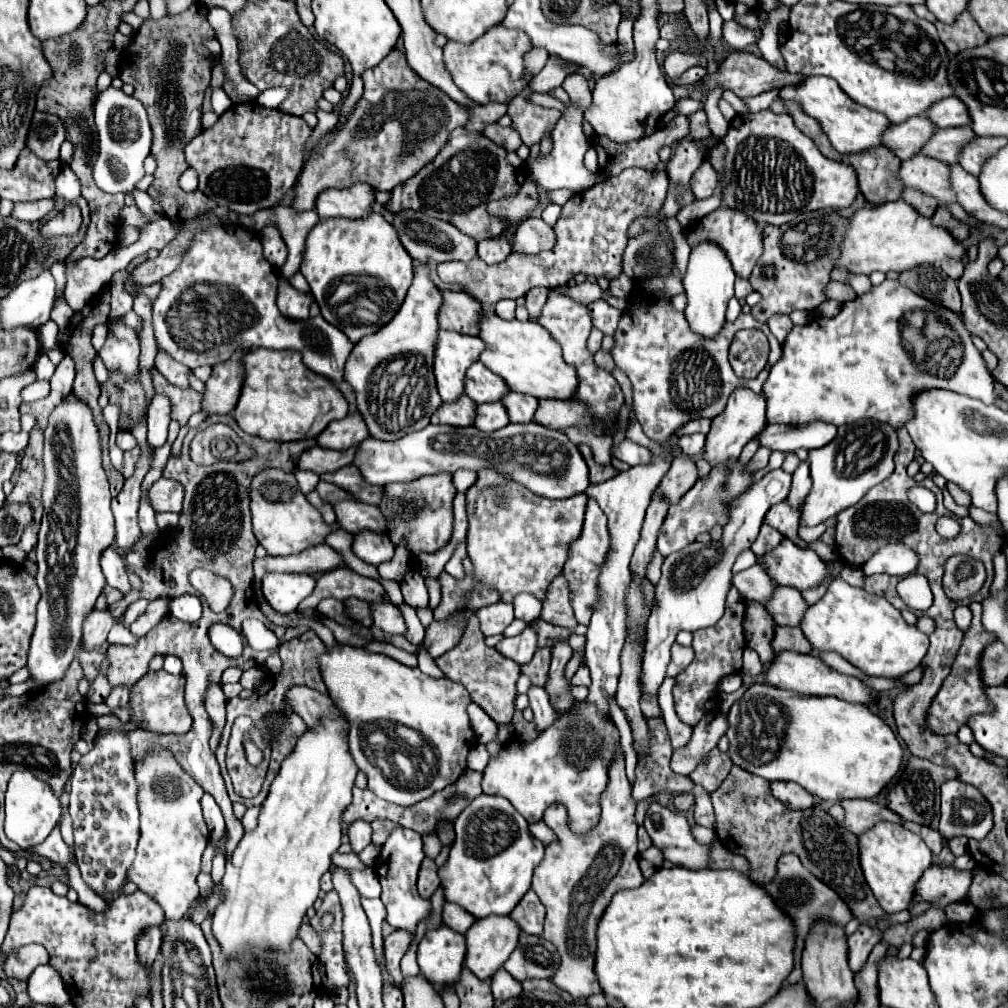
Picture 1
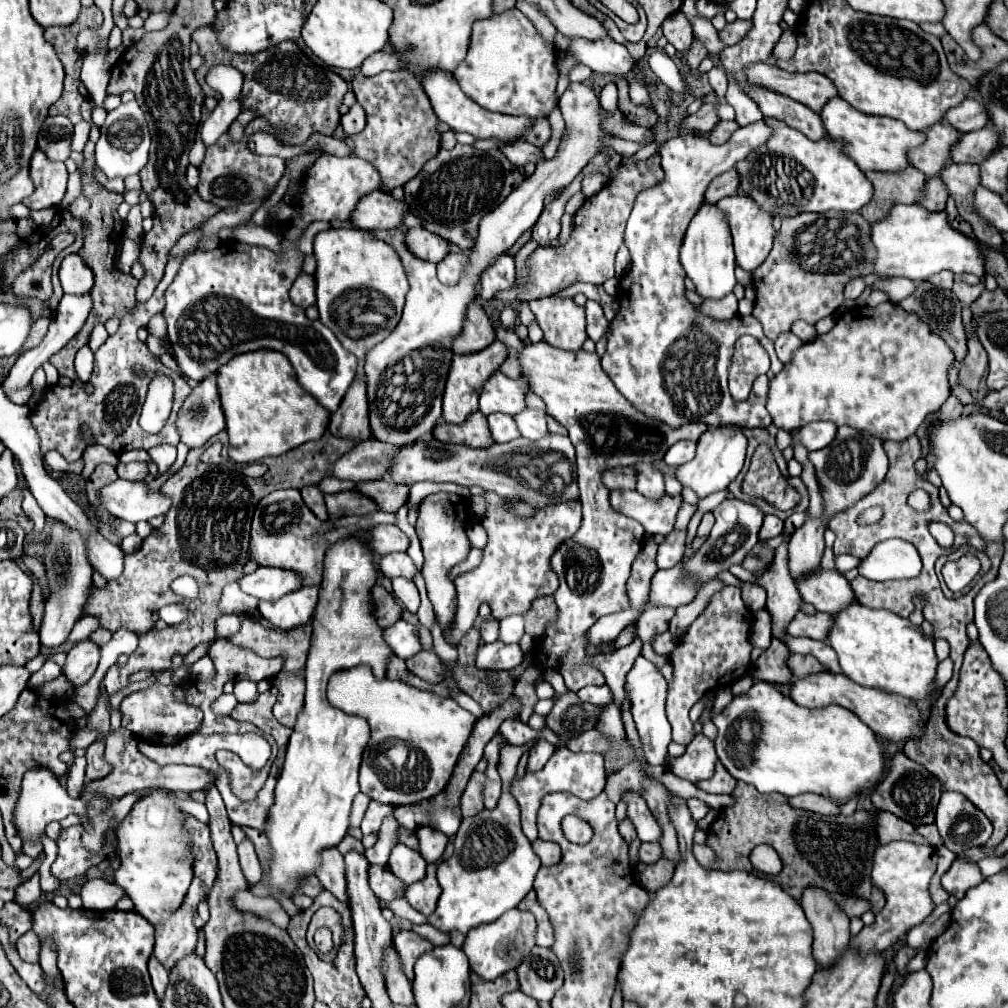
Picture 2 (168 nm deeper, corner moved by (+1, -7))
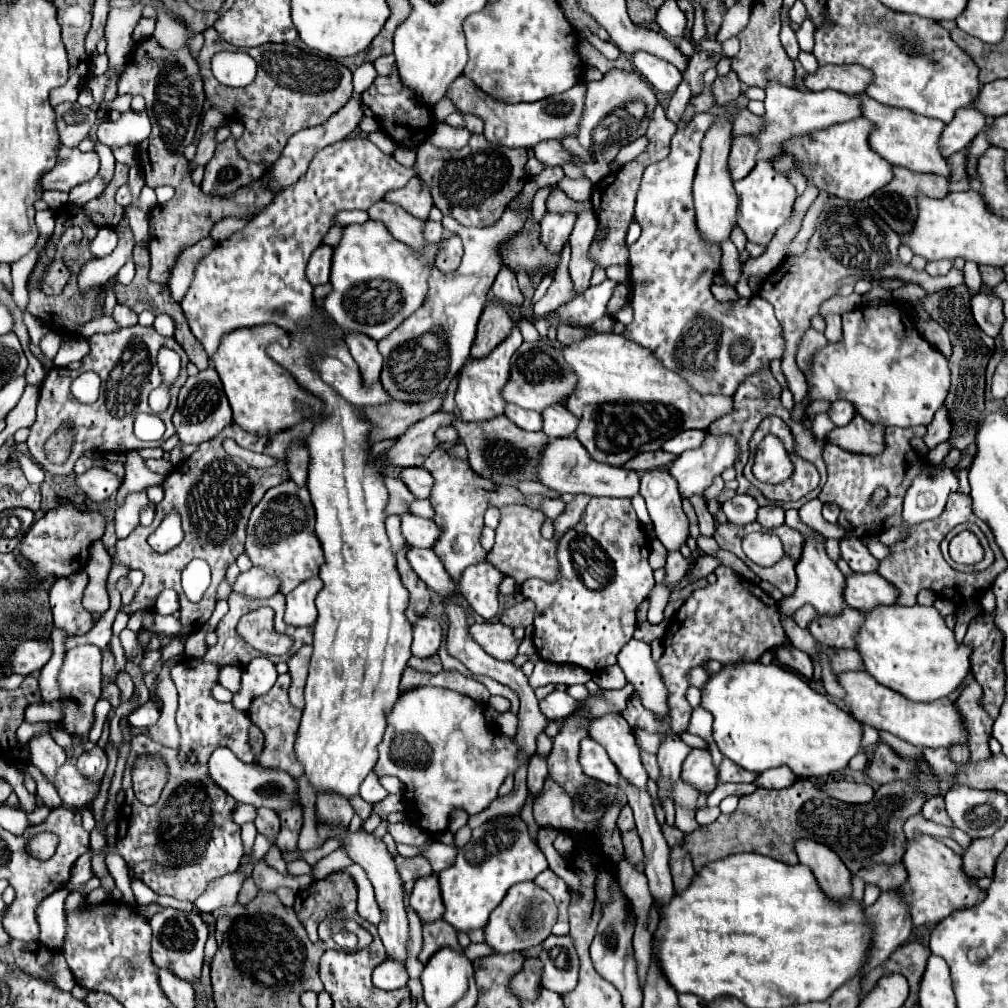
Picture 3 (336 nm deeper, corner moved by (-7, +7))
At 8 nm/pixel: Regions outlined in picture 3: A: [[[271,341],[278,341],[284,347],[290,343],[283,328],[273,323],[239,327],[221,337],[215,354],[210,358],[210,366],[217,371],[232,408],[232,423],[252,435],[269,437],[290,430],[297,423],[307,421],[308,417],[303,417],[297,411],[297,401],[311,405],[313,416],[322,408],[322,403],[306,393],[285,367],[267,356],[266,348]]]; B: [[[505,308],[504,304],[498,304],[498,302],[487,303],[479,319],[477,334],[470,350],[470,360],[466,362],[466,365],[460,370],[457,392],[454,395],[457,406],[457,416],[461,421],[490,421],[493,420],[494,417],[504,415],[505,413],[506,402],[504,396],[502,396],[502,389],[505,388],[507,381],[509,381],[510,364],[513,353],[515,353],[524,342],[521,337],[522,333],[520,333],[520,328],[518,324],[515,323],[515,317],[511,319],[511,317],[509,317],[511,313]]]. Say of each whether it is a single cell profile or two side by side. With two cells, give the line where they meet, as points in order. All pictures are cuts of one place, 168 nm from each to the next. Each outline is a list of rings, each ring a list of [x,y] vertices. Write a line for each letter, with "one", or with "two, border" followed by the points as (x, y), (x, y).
A: one
B: two, border (515, 323), (506, 337), (488, 354), (481, 358), (470, 358)

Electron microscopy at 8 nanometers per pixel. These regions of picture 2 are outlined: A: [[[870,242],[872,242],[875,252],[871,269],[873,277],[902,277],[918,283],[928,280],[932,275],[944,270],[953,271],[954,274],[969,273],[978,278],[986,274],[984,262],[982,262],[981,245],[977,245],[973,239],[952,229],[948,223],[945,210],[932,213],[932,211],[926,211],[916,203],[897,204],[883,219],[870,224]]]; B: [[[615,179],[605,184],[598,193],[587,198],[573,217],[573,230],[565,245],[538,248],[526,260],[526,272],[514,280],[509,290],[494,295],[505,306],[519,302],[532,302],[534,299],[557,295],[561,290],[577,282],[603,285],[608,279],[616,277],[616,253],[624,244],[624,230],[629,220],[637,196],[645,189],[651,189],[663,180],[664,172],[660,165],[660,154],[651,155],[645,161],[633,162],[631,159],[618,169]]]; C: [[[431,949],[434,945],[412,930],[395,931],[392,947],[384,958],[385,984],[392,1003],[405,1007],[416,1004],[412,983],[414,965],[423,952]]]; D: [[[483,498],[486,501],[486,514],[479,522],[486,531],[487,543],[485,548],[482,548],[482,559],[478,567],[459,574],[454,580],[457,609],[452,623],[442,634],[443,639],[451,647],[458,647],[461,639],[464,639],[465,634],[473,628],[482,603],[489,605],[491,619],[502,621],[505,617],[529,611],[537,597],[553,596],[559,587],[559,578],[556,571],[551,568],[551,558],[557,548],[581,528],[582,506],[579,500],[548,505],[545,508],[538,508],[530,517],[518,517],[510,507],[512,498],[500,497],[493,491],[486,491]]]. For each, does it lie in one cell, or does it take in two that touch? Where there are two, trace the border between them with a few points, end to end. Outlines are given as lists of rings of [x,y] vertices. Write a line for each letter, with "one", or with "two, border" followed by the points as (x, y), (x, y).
A: one
B: one
C: two, border (392, 946), (399, 960), (401, 971), (411, 981)
D: one

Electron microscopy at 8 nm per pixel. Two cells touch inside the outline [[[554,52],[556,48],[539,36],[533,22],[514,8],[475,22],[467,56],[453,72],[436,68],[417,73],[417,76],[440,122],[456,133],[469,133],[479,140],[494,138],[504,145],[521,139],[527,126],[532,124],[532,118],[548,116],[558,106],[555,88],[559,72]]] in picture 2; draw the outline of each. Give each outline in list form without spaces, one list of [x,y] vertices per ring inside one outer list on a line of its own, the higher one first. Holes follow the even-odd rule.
[[[514,8],[475,22],[467,56],[452,74],[467,97],[491,112],[548,116],[558,106],[555,88],[559,72],[554,52],[556,48],[539,36],[533,22]]]
[[[436,68],[435,70],[425,70],[417,73],[417,76],[431,101],[431,106],[435,110],[437,118],[440,122],[447,124],[449,128],[454,129],[456,133],[469,133],[479,140],[494,138],[504,145],[521,139],[527,126],[532,124],[532,118],[530,117],[505,115],[480,107],[461,91],[459,83],[450,71]]]

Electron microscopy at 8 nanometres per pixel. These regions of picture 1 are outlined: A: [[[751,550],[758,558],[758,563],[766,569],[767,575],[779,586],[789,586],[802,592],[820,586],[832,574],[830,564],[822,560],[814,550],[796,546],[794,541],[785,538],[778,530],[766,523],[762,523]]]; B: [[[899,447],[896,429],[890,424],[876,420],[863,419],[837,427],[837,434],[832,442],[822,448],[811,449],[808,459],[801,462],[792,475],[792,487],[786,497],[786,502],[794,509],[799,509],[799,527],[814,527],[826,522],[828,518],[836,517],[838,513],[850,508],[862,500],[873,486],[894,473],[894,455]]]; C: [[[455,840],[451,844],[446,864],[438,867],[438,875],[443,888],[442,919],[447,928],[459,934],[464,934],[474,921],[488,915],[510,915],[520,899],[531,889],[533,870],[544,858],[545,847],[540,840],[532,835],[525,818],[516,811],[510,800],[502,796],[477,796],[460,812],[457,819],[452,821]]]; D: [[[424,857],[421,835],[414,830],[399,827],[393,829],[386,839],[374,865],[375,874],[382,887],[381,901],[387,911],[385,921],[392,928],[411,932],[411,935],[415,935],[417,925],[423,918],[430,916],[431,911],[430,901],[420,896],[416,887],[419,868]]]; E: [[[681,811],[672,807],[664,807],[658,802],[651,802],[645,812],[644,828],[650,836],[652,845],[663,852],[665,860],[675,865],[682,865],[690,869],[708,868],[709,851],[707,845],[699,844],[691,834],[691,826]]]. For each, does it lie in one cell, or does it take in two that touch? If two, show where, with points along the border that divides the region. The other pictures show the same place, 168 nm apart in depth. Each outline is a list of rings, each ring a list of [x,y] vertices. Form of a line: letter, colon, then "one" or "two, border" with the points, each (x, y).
A: two, border (784, 537), (771, 550), (758, 558)
B: two, border (807, 460), (811, 487), (800, 509)
C: two, border (445, 902), (456, 903), (476, 919)
D: one
E: one

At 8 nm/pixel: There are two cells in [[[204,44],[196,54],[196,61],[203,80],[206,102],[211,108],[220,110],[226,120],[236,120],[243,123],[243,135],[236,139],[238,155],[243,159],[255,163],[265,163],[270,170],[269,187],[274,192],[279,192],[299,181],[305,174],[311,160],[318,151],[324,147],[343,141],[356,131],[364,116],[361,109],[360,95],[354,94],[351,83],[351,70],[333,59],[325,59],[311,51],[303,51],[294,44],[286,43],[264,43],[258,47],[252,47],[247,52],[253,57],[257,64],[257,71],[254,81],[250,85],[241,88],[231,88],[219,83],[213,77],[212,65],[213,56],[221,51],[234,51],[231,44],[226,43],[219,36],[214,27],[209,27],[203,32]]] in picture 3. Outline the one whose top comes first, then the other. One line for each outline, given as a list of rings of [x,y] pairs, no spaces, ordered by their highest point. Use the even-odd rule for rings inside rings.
[[[214,27],[203,32],[204,44],[196,54],[203,80],[206,102],[220,110],[226,120],[243,123],[243,135],[236,139],[238,155],[255,163],[265,163],[270,169],[281,158],[292,135],[319,126],[340,111],[354,95],[351,70],[333,59],[325,59],[311,51],[303,51],[294,44],[264,43],[247,52],[257,64],[254,81],[241,88],[231,88],[213,77],[213,56],[221,51],[234,51],[231,44],[219,36]]]
[[[352,95],[347,104],[340,111],[331,115],[325,123],[308,129],[302,129],[295,133],[295,135],[292,135],[283,150],[283,154],[281,154],[281,158],[273,164],[273,168],[269,169],[270,179],[268,183],[270,189],[274,192],[279,192],[288,187],[288,185],[296,183],[305,174],[311,160],[313,160],[318,151],[333,145],[333,143],[349,138],[353,131],[359,131],[358,125],[364,116],[363,109],[361,109],[361,100],[360,95]]]

